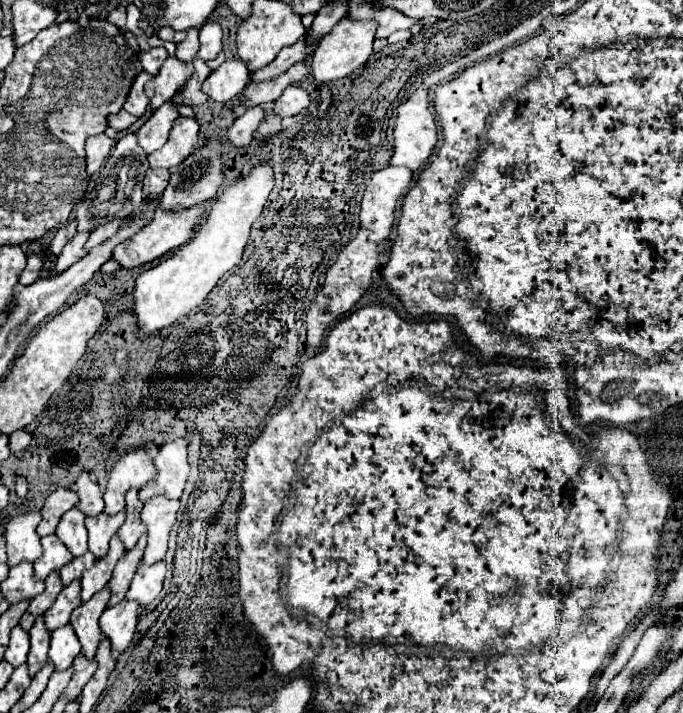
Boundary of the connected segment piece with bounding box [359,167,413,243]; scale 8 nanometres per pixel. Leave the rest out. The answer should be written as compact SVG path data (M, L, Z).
M385 167L373 173L361 201L361 227L369 231L373 243L389 237L393 227L393 213L399 195L411 185L413 173L407 167Z

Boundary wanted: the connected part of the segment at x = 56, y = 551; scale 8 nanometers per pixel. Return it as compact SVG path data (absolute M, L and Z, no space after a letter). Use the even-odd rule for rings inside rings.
M49 535L49 537L41 537L41 545L43 545L43 555L41 559L37 559L33 563L35 567L35 577L37 579L45 579L49 575L49 571L57 571L63 565L67 565L73 555L71 551L57 539L57 535Z

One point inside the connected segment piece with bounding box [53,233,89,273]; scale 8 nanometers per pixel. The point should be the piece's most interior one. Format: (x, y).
(73, 251)

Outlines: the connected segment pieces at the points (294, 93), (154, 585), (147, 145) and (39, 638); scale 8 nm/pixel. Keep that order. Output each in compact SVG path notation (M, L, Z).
M291 85L283 91L283 95L279 99L273 101L273 111L279 117L291 117L291 115L299 115L309 107L309 93Z
M157 561L153 565L139 565L131 587L127 591L127 599L139 601L139 605L149 605L161 591L165 579L165 561Z
M167 101L157 111L153 111L153 115L137 131L137 141L145 153L153 153L165 145L171 125L177 117L179 117L179 111L171 101Z
M43 615L35 619L35 625L29 631L29 635L31 635L31 649L29 649L27 665L29 665L29 675L33 677L47 663L47 651L49 651L49 639L51 639L51 633L45 627Z

